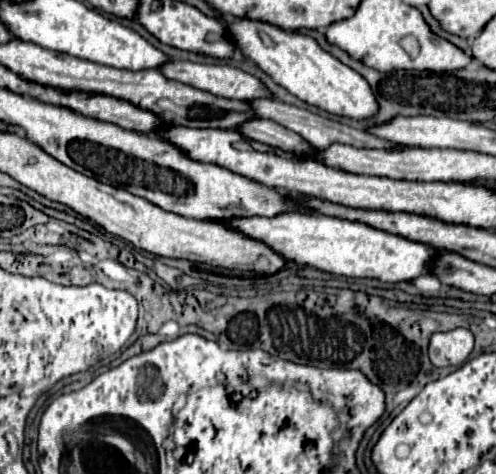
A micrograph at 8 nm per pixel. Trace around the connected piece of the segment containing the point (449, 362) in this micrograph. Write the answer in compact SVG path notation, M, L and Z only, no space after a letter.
M468 328L434 332L430 338L430 362L434 366L460 366L474 348L474 336Z

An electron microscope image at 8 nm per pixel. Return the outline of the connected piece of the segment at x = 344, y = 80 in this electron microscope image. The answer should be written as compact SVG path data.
M256 20L232 22L230 34L236 40L242 56L254 60L276 84L280 84L306 104L312 104L328 114L346 116L352 120L364 120L378 114L378 102L374 98L374 92L370 90L370 84L356 70L324 52L314 38L286 32L268 22Z

